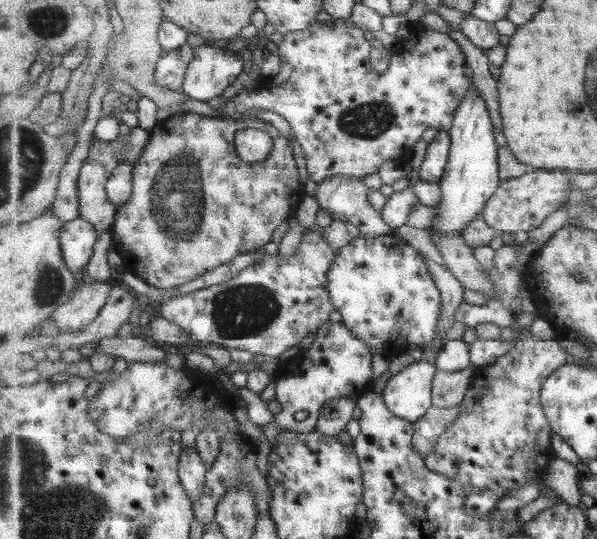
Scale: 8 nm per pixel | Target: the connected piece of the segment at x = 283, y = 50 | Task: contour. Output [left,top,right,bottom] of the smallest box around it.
[217,18,475,184]

